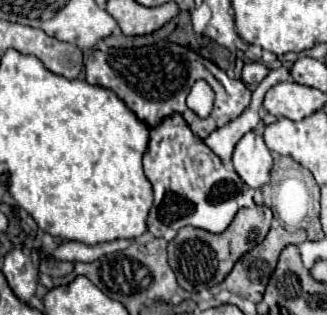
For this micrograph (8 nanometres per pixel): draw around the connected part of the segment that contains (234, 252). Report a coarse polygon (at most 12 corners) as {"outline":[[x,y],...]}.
{"outline":[[240,208],[222,234],[194,226],[168,242],[180,288],[220,284],[266,238],[272,210]]}

